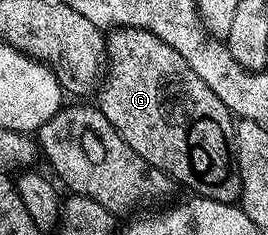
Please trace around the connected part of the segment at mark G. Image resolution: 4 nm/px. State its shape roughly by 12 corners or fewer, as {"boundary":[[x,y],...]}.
{"boundary":[[106,36],[97,106],[196,196],[243,194],[236,120],[177,49]]}

